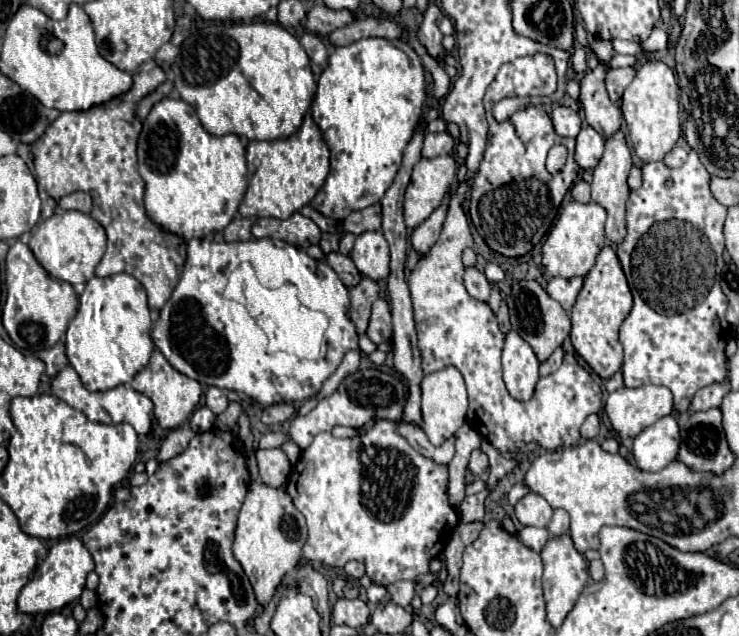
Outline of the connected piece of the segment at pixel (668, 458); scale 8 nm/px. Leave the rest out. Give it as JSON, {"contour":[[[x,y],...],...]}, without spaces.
{"contour":[[[673,415],[657,419],[633,441],[635,465],[643,471],[661,471],[675,461],[679,451],[679,427]]]}

